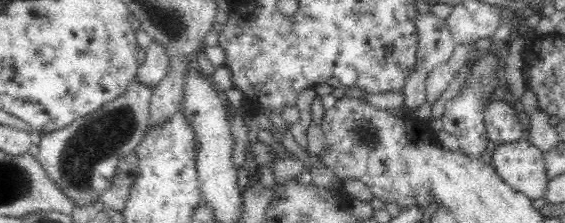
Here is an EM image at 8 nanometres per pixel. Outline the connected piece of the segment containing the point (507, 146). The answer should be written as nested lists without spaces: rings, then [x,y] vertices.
[[[527,139],[497,144],[492,151],[491,164],[497,174],[518,193],[523,193],[531,200],[544,197],[547,186],[546,170],[544,167],[543,151],[532,145]]]

